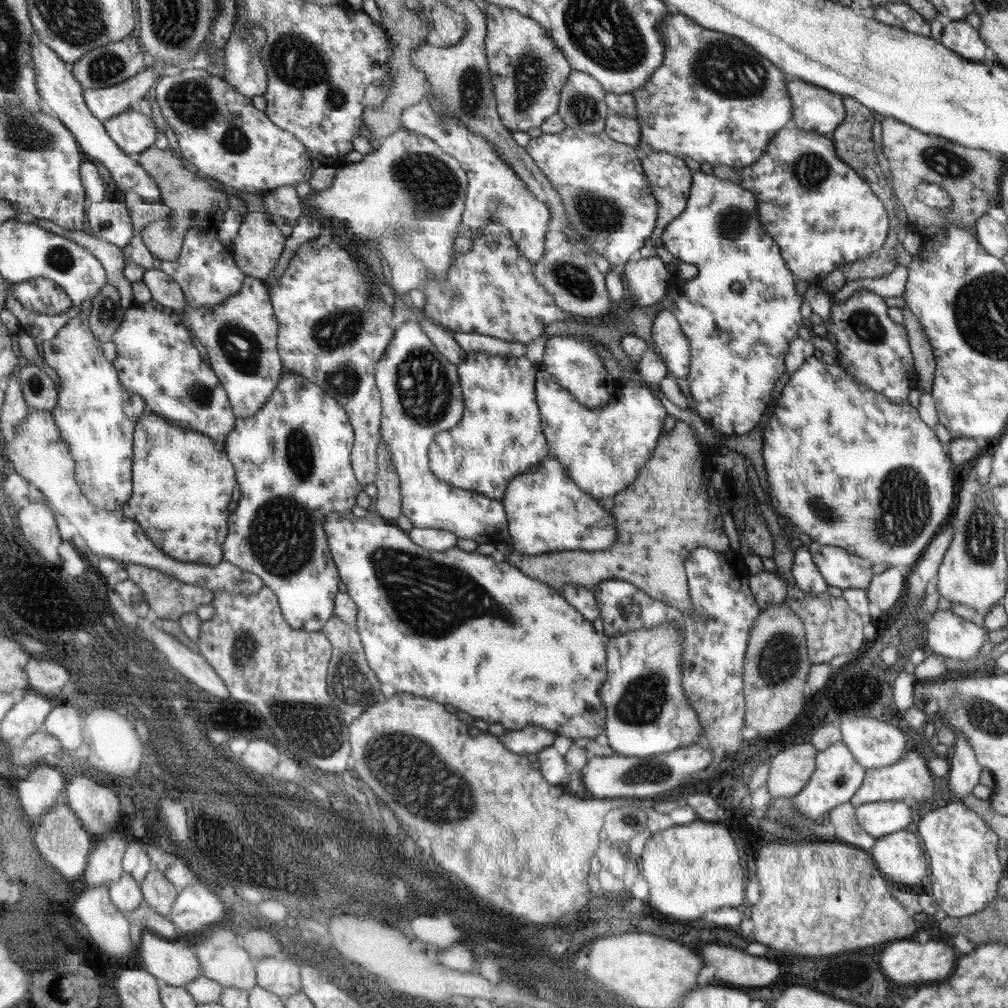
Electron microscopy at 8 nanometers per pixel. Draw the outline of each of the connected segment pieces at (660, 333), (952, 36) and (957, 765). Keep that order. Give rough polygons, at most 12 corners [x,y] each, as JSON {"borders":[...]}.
{"borders":[[[663,309],[652,321],[655,353],[683,383],[691,344],[678,316]],[[951,20],[940,40],[966,60],[989,60],[990,49],[966,20]],[[961,734],[950,758],[948,786],[956,801],[971,794],[983,766]]]}

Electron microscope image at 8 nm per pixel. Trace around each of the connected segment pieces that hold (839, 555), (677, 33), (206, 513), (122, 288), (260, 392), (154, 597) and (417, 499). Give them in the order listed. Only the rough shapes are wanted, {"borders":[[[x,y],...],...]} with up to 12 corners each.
{"borders":[[[817,542],[809,551],[829,586],[869,588],[870,561]],[[683,14],[632,92],[641,156],[750,166],[793,120],[787,76]],[[156,413],[128,508],[174,560],[224,560],[238,486],[212,437]],[[44,219],[37,225],[77,241],[104,265],[122,307],[135,304],[122,248]],[[263,280],[180,314],[234,414],[256,415],[286,371]],[[121,564],[161,619],[212,602],[208,588],[140,564]],[[413,317],[376,366],[402,515],[510,543],[501,500],[446,485],[436,434],[461,422],[457,366]]]}

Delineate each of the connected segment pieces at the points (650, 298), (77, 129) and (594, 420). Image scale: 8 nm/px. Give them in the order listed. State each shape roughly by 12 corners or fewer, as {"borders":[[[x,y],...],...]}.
{"borders":[[[658,256],[620,267],[632,300],[652,306],[667,296],[672,273]],[[37,36],[37,89],[90,160],[147,203],[157,181],[90,112],[73,69]],[[537,369],[541,424],[598,501],[652,456],[668,415],[638,380],[583,405]]]}

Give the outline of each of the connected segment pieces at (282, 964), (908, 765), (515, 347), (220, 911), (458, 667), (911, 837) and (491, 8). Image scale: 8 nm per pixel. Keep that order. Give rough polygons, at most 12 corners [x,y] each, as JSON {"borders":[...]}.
{"borders":[[[254,961],[257,986],[284,999],[301,991],[300,966]],[[911,744],[896,764],[869,769],[849,800],[934,805],[935,776]],[[452,332],[467,353],[524,357],[527,346],[483,334]],[[202,882],[180,890],[168,918],[178,934],[202,932],[224,904]],[[329,512],[369,667],[574,742],[603,632],[497,555]],[[921,836],[877,838],[869,852],[890,880],[921,886],[928,860]],[[487,4],[502,125],[538,128],[573,72],[549,32]]]}

